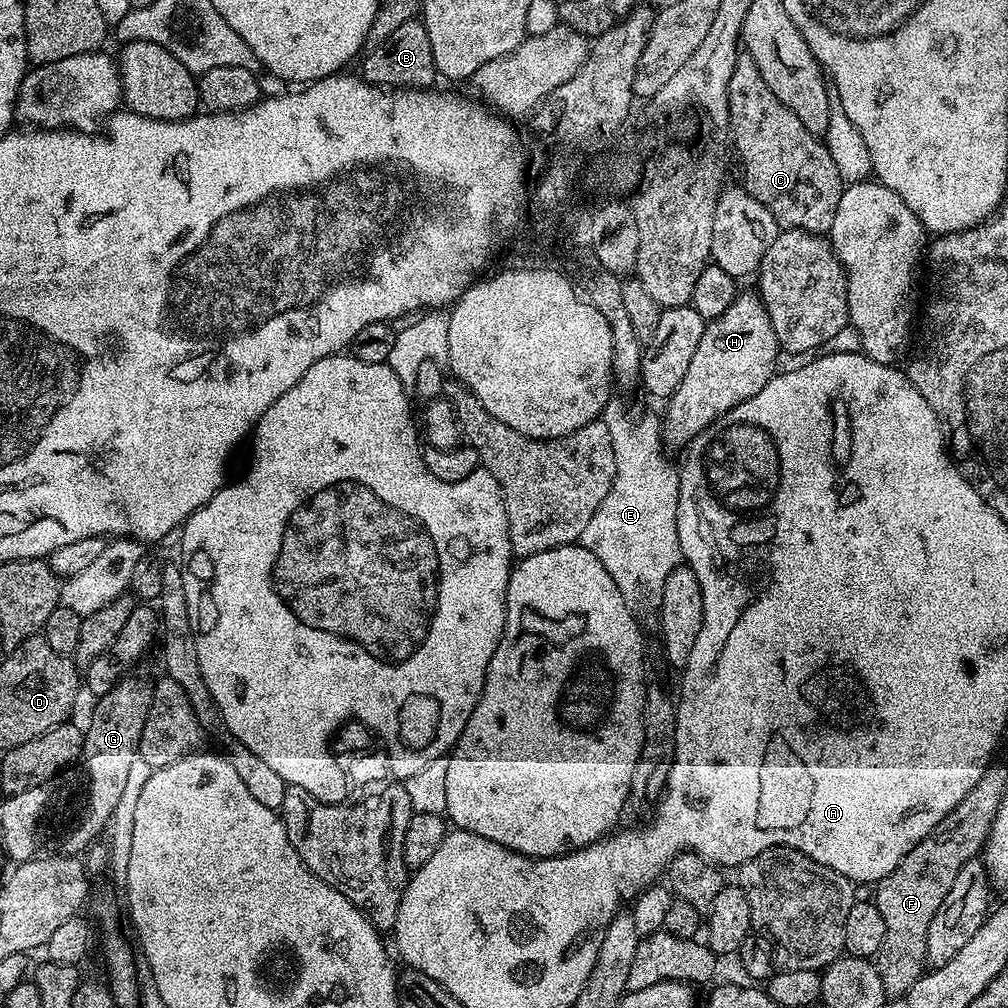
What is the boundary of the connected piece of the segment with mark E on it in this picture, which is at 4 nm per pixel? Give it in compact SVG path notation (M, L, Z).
M612 398L603 410L602 418L610 430L610 442L614 442L616 477L606 498L602 498L602 506L594 510L594 518L586 522L586 530L582 530L578 543L581 548L590 550L590 554L594 554L594 558L598 558L602 566L606 566L606 574L614 578L614 586L622 590L629 604L639 606L643 600L656 602L659 601L666 578L670 578L670 574L682 560L678 542L680 474L677 465L668 461L669 453L666 451L659 415L651 416L644 412L639 416L636 412L628 412L622 401Z

